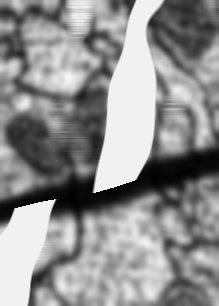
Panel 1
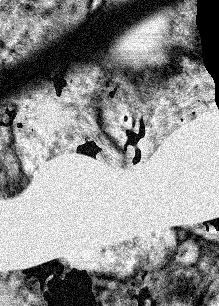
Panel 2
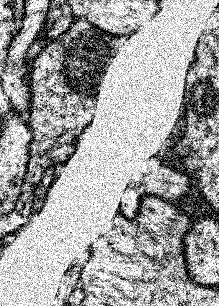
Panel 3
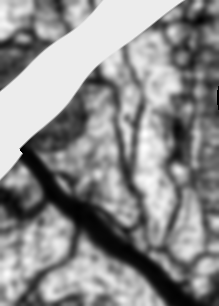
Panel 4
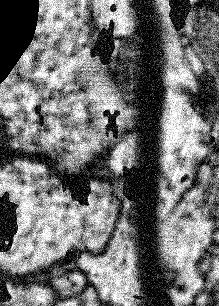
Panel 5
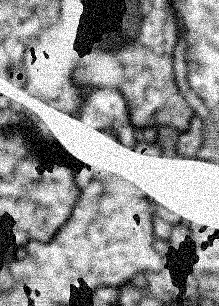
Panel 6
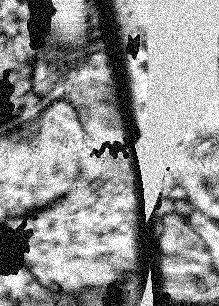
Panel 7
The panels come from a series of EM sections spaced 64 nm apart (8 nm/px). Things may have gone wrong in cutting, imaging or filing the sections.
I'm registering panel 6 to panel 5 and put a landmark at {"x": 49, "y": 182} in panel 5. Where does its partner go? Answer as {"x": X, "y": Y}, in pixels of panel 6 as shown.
{"x": 11, "y": 167}

